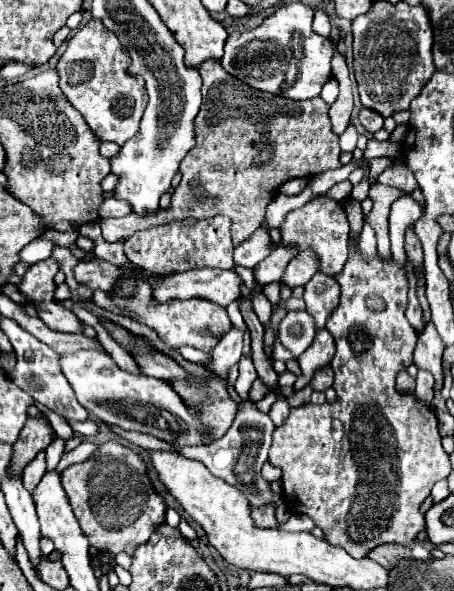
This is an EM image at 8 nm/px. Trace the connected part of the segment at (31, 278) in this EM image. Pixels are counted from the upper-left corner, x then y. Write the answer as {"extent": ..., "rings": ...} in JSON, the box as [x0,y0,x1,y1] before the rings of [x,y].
{"extent":[18,257,80,333],"rings":[[[50,257],[30,265],[18,283],[18,291],[26,297],[30,305],[36,307],[38,317],[54,331],[62,333],[80,333],[78,317],[56,301],[54,275],[58,273],[58,263]]]}

